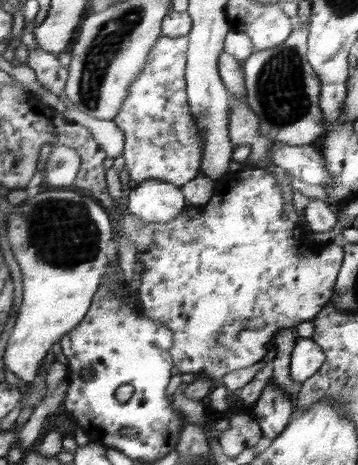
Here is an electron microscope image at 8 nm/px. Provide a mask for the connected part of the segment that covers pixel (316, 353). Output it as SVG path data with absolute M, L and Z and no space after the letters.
M299 337L292 349L290 379L301 383L307 381L323 366L324 360L324 350L316 341Z

